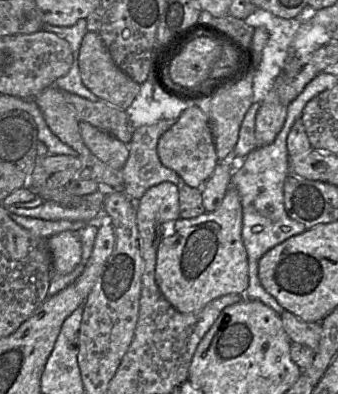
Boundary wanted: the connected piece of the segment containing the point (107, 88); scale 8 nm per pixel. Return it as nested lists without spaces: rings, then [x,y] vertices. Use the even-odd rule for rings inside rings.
[[[87,31],[79,50],[79,70],[84,86],[107,104],[126,110],[140,90],[140,84],[132,80],[114,63],[99,33]]]

